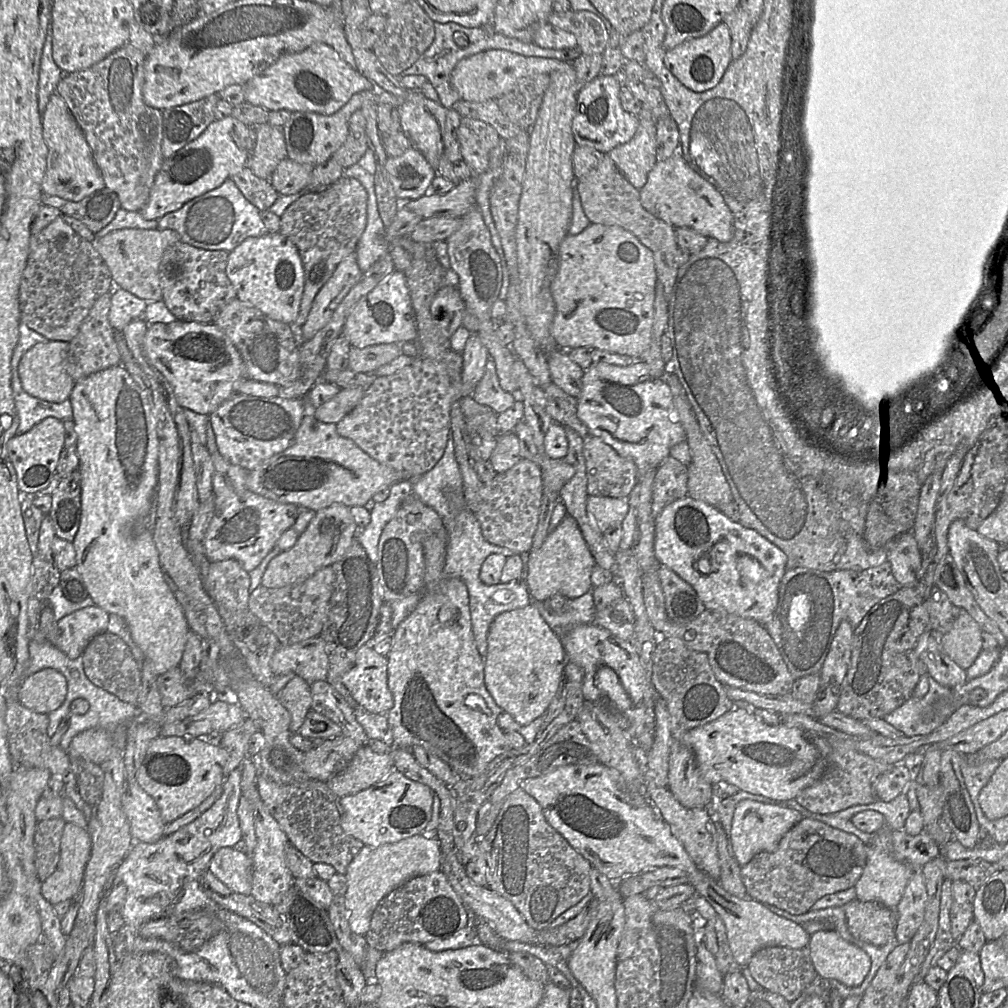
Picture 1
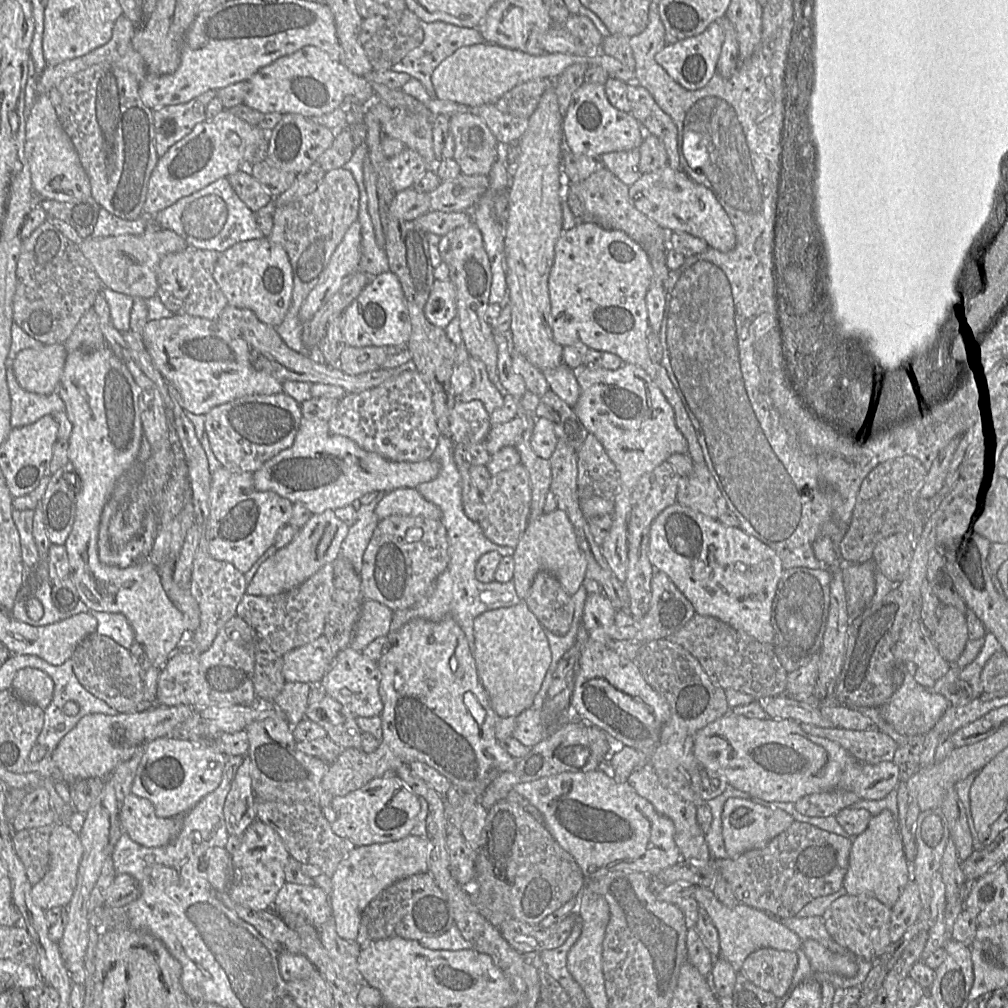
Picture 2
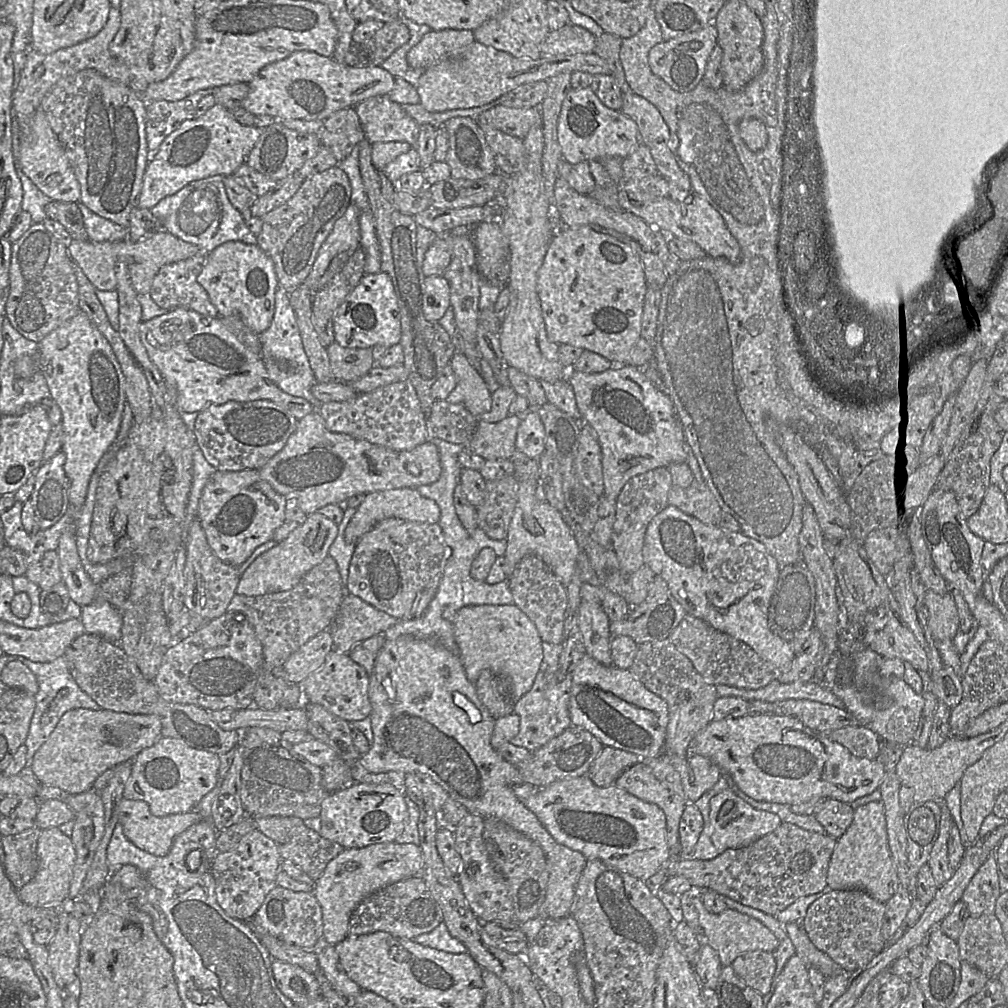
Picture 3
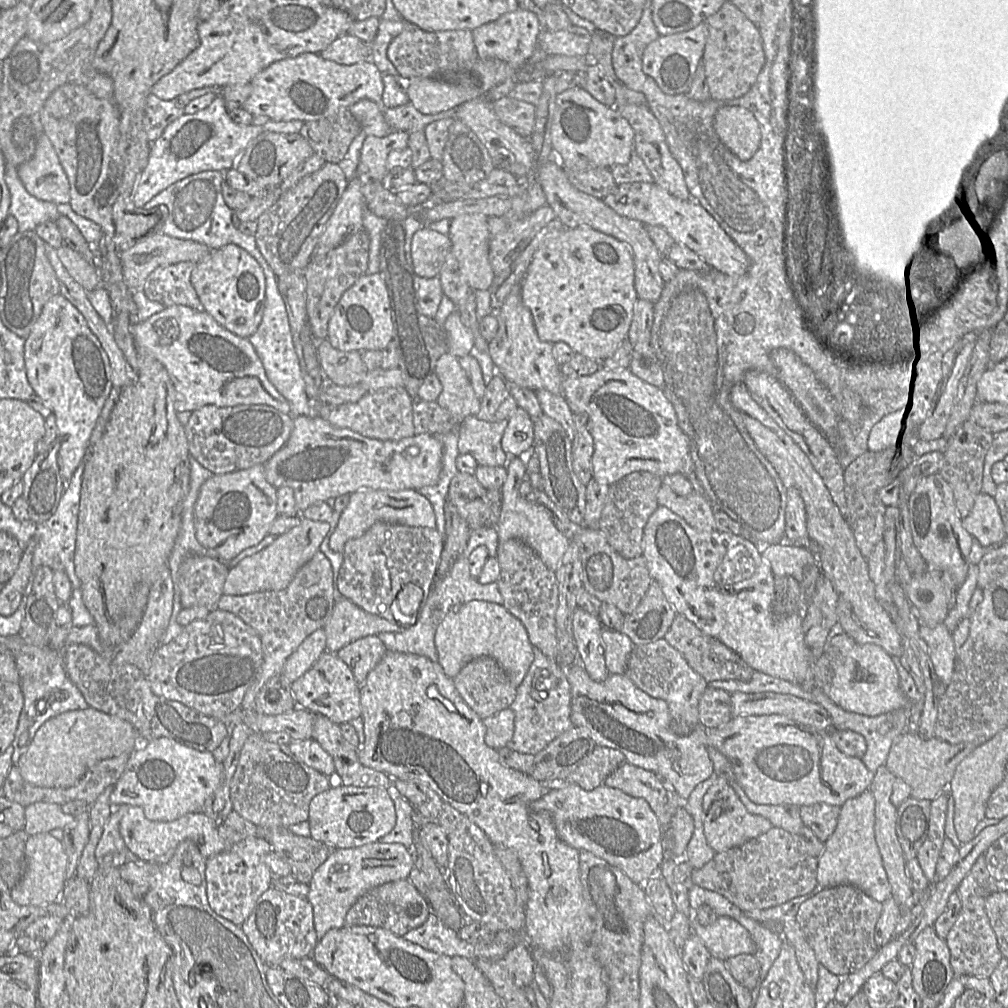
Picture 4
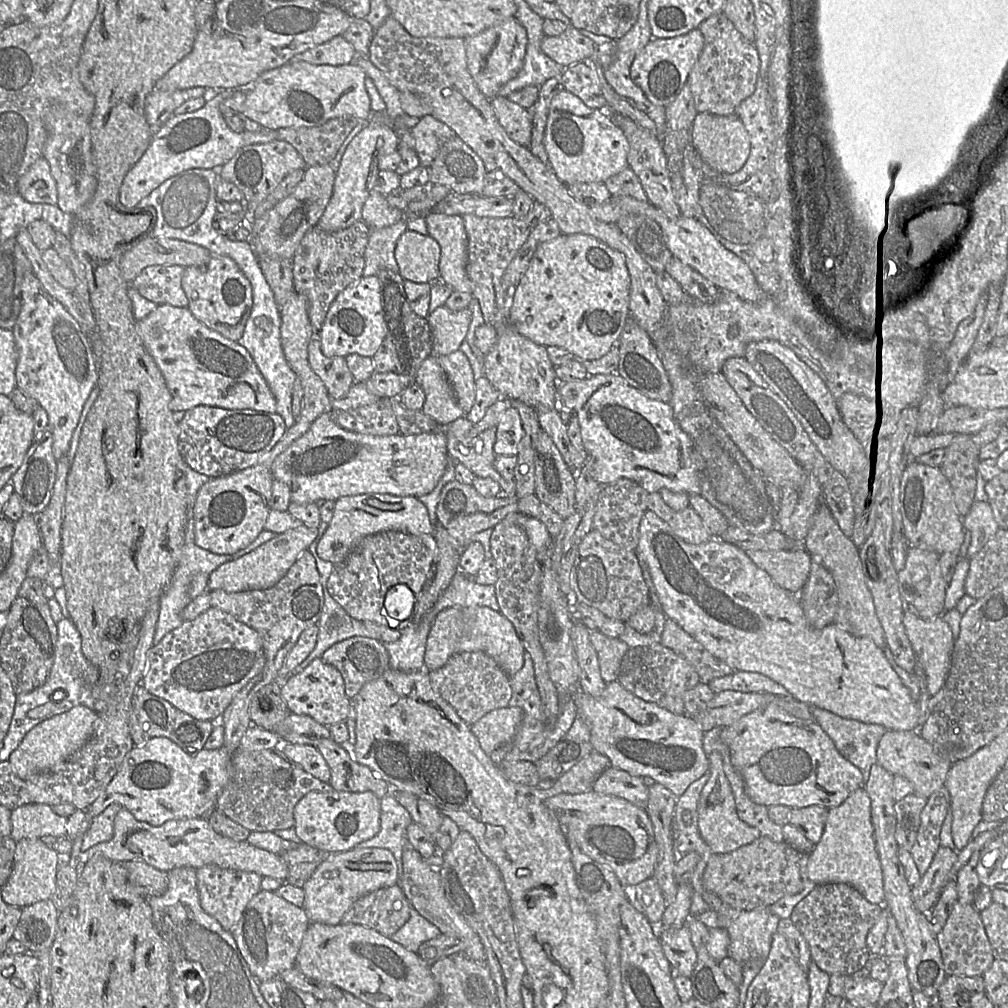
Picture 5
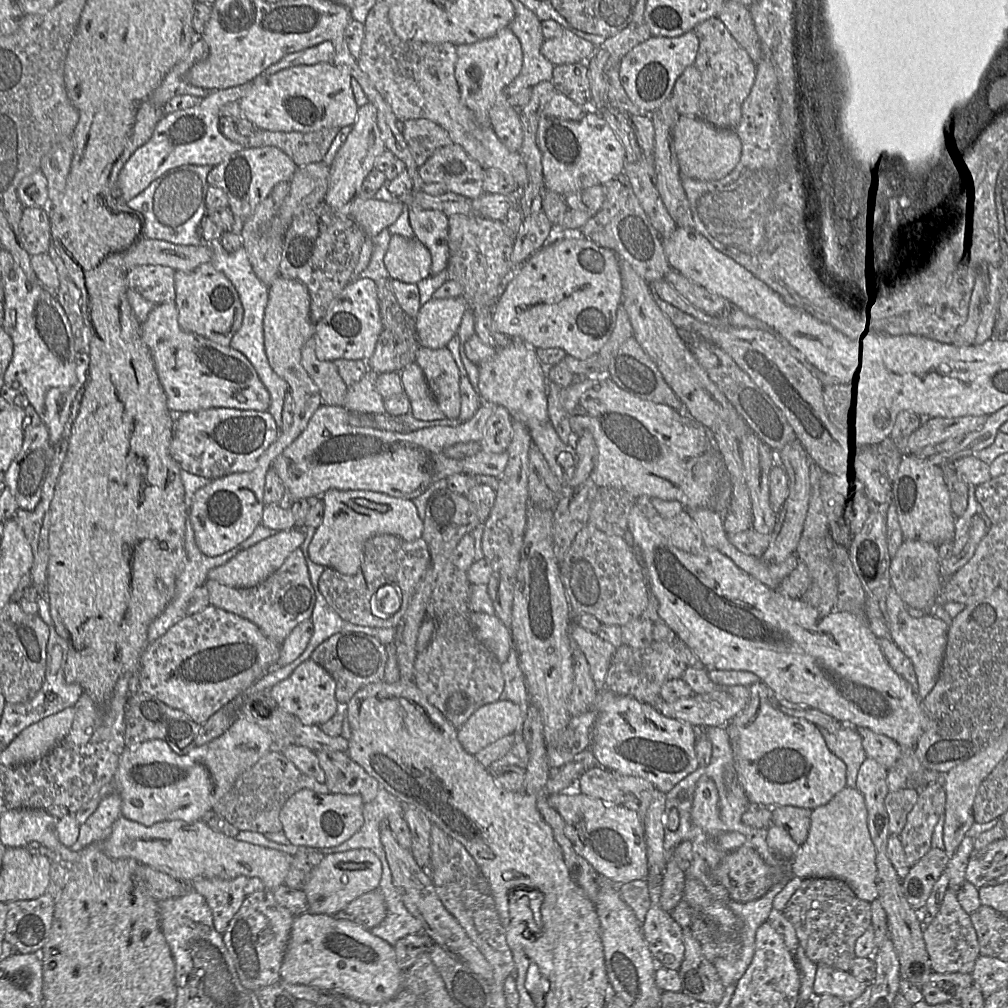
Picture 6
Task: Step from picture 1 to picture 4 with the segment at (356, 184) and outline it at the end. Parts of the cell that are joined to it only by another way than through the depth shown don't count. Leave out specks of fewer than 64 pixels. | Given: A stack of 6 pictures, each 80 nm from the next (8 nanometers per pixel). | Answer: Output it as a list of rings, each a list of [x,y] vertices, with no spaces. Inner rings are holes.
[[[326,163],[283,193],[278,201],[257,219],[257,248],[276,276],[303,271],[312,260],[325,226],[349,185],[338,164]]]

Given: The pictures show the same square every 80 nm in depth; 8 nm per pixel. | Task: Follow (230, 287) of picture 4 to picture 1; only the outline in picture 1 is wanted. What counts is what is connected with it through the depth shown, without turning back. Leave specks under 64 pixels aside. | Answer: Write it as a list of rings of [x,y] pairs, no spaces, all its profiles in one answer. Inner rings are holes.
[[[280,232],[249,237],[229,252],[226,274],[236,298],[250,303],[269,318],[294,324],[305,285],[305,272],[297,247]]]

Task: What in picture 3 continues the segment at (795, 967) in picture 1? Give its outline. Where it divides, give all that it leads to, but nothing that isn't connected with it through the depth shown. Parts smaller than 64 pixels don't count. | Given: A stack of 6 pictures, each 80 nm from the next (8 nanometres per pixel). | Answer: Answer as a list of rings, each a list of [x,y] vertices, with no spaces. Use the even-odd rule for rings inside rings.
[[[757,950],[744,953],[732,962],[731,967],[746,985],[762,995],[770,994],[777,974],[773,952]]]

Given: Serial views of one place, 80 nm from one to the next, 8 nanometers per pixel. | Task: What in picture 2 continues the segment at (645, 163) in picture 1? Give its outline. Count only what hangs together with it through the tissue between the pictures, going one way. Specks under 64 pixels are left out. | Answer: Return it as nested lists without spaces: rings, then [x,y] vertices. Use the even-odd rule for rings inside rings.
[[[638,148],[609,152],[601,155],[599,159],[602,166],[628,186],[634,184],[642,176],[639,171],[640,153]]]

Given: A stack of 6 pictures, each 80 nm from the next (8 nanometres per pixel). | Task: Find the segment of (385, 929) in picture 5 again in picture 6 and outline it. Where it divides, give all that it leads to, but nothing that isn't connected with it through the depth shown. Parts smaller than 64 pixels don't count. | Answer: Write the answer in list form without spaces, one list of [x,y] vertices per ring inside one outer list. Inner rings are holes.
[[[380,891],[366,893],[334,915],[338,920],[346,920],[370,930],[379,925],[386,916],[385,900]]]

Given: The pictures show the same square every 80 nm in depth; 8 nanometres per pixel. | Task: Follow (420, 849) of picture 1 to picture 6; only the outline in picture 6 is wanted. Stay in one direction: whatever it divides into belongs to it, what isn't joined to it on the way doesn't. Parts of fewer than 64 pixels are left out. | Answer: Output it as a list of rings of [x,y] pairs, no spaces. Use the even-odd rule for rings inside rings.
[[[354,849],[326,855],[306,879],[302,888],[310,914],[334,916],[358,897],[377,890],[382,875],[379,858],[368,849]]]

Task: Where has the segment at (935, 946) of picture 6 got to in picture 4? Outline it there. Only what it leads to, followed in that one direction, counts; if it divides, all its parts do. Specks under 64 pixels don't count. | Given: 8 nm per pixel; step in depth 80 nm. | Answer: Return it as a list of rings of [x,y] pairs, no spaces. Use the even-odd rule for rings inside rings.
[[[963,908],[955,924],[945,937],[950,951],[950,963],[956,975],[989,978],[1004,958],[984,908]]]

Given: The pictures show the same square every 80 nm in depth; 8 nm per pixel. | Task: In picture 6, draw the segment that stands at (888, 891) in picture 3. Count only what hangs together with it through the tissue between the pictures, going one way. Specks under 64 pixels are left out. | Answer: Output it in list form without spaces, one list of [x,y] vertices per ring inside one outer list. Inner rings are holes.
[[[845,787],[827,804],[812,810],[808,837],[791,860],[790,872],[801,879],[842,880],[859,899],[869,903],[879,898],[876,849],[868,830],[865,800],[856,788]]]

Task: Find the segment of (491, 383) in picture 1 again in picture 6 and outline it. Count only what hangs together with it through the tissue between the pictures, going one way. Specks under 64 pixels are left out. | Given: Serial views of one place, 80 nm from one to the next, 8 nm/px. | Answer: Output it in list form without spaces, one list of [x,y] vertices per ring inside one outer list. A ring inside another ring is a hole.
[[[417,363],[409,364],[399,374],[403,392],[410,400],[410,414],[414,418],[421,421],[446,418],[431,393],[422,369]]]

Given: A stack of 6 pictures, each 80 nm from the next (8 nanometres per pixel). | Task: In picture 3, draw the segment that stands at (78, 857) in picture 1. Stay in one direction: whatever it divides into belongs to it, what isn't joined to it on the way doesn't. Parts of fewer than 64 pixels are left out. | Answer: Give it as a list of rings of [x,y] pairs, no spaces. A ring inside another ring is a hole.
[[[51,827],[42,831],[37,843],[38,869],[35,876],[17,890],[19,899],[30,906],[51,906],[63,904],[68,898],[76,852],[71,838],[59,827]]]

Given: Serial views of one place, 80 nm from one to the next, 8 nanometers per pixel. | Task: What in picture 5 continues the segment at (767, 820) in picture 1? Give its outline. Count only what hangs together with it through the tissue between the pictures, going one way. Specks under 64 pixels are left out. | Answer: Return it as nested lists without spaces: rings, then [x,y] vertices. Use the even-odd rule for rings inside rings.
[[[718,752],[708,755],[710,778],[704,785],[698,800],[698,829],[712,853],[724,854],[750,844],[761,836],[760,831],[743,822],[737,815],[735,798],[723,771],[722,758]]]

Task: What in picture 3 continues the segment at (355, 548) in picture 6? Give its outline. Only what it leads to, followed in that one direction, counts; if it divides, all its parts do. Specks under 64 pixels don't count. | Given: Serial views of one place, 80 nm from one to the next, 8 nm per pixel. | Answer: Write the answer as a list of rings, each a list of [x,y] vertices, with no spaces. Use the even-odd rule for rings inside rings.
[[[399,488],[370,492],[356,508],[350,522],[344,531],[346,543],[356,543],[377,523],[388,518],[398,518],[419,523],[438,523],[440,509],[435,501],[422,496],[416,488]]]

